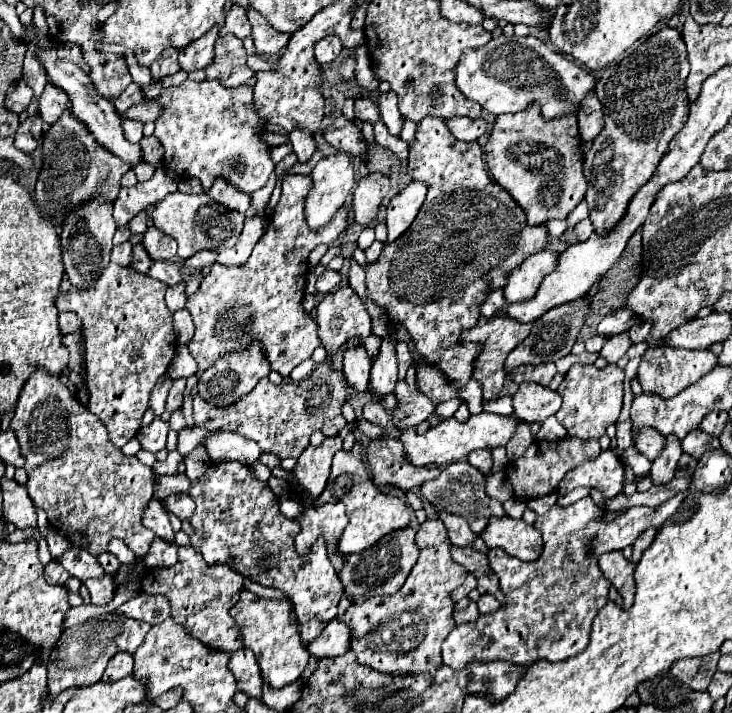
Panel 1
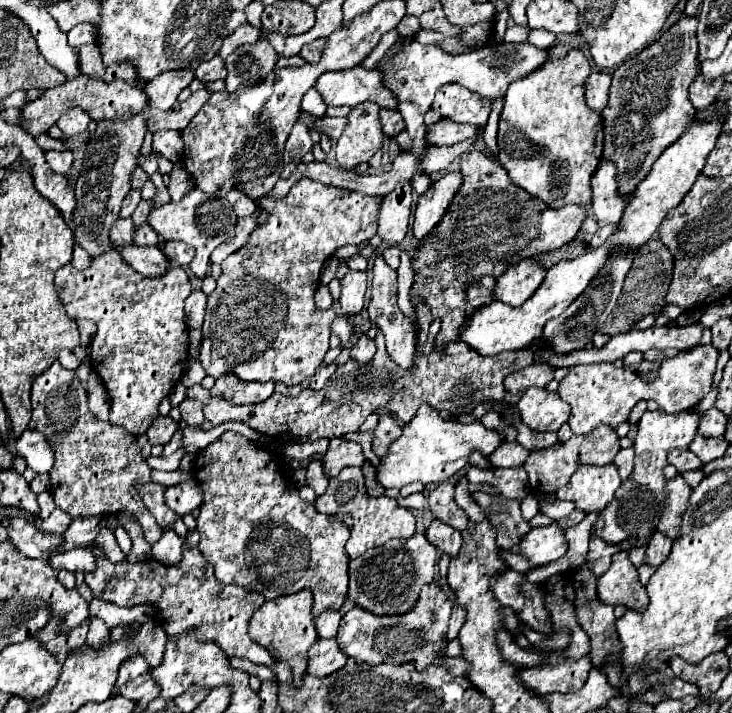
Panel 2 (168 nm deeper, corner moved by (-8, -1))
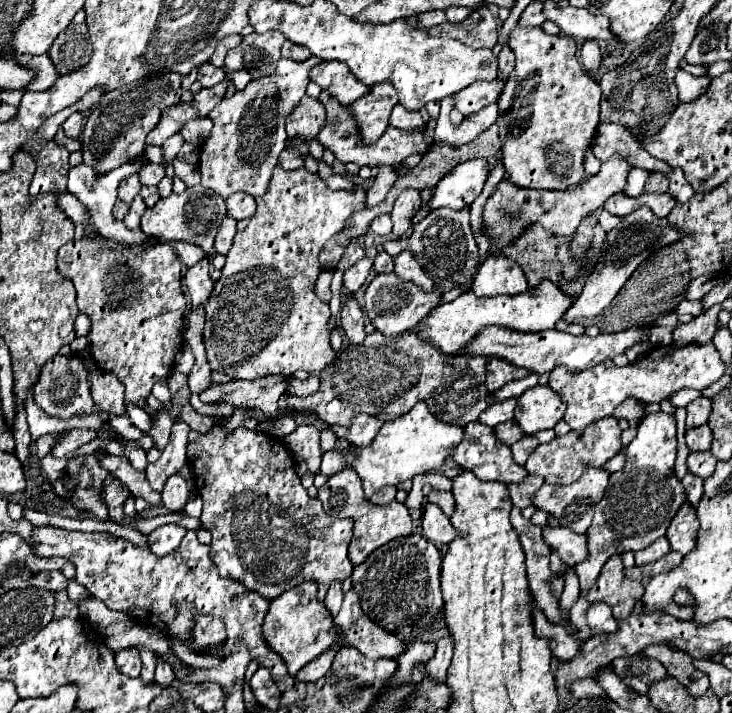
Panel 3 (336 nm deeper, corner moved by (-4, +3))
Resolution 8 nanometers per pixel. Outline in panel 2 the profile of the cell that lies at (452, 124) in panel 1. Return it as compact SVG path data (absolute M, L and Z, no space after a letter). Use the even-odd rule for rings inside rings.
M441 118L437 124L433 124L427 130L427 142L435 146L453 146L457 142L463 142L469 138L469 132L475 136L477 128L471 128L469 124L455 124L453 120Z

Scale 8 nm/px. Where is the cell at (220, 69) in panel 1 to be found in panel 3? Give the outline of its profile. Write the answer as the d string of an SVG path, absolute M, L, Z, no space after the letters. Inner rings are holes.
M265 32L265 34L249 34L243 42L227 52L225 68L227 70L247 70L253 80L269 76L275 72L275 64L281 58L281 46L285 36L281 32Z

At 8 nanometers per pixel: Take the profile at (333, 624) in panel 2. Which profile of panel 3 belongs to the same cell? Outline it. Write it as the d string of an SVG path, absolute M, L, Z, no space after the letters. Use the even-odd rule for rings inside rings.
M333 580L333 582L331 582L331 588L329 588L327 596L325 596L325 606L329 608L331 616L337 616L337 612L339 612L339 608L341 608L341 602L343 602L343 588L341 588L341 582Z

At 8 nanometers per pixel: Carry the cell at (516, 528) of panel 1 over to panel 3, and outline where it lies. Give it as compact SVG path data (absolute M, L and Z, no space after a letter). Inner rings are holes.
M543 528L545 542L557 550L561 560L567 566L579 564L579 560L585 560L589 556L587 552L587 536L585 534L575 534L567 528Z

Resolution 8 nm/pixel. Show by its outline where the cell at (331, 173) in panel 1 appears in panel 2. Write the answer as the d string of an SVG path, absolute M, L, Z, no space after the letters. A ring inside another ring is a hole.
M373 102L359 104L347 116L349 124L337 142L339 168L353 170L357 164L371 160L383 144L383 130L379 124L379 106Z

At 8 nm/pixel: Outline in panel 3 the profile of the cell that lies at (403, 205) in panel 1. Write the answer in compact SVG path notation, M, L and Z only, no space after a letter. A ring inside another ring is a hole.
M483 158L467 160L463 164L457 164L443 180L435 186L435 196L431 198L431 208L437 210L441 206L447 208L463 208L465 204L471 204L483 190L487 176L489 176L491 164Z

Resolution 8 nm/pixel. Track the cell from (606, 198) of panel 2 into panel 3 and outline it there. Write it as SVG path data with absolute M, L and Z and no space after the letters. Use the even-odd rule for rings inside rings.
M633 168L633 170L629 172L629 180L627 180L627 186L625 186L623 194L627 194L629 198L641 196L639 192L641 192L641 188L645 186L647 178L649 178L649 172L645 172L645 170L641 170L641 168Z

